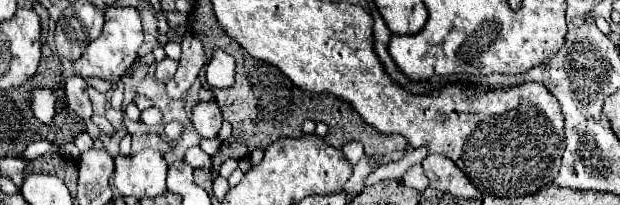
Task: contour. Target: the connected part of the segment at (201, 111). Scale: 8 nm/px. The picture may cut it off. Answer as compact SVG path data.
M198 103L192 113L192 125L204 139L216 139L222 127L222 113L218 103Z

